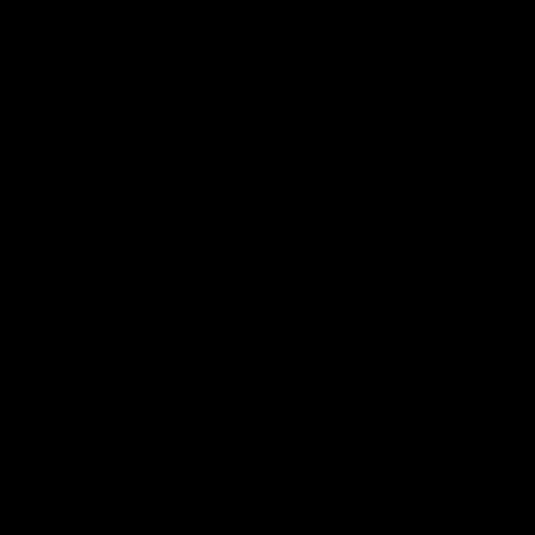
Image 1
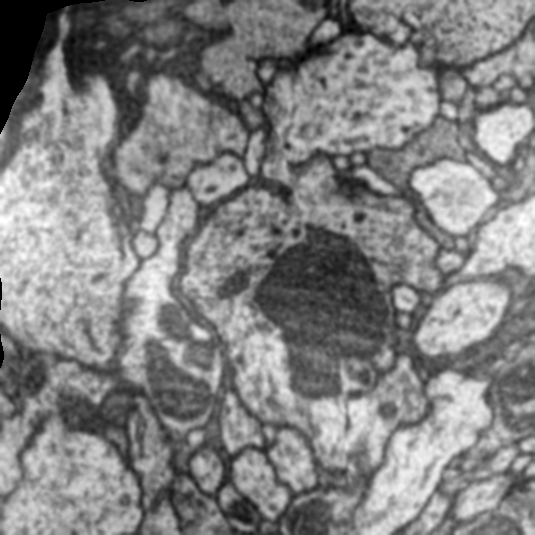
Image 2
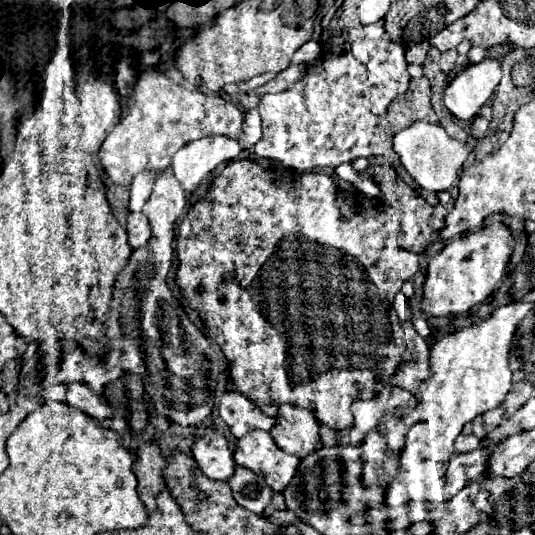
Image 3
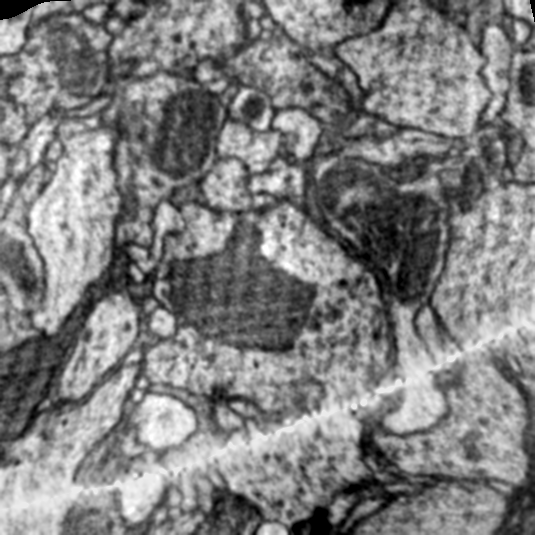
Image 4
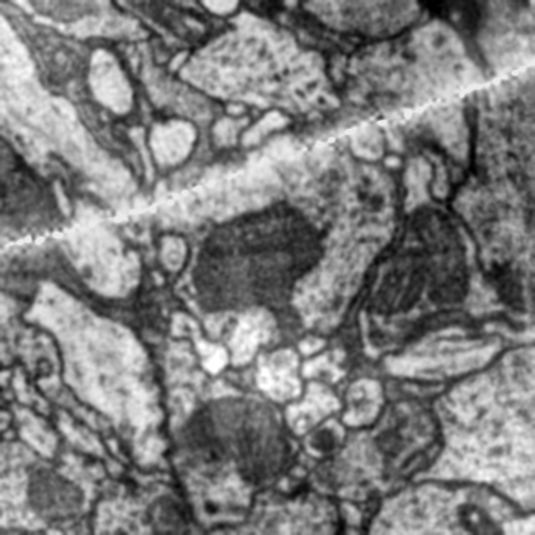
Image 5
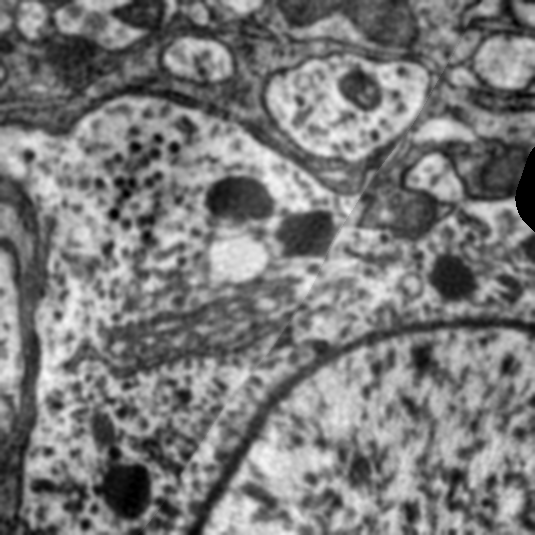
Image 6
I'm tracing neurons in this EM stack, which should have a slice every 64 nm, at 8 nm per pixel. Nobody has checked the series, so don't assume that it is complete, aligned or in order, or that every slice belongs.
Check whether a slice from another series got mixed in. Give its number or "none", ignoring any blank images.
6

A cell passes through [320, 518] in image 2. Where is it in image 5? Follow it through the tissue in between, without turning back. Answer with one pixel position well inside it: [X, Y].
[230, 443]

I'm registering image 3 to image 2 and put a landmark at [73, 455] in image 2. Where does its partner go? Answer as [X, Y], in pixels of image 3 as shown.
[63, 443]

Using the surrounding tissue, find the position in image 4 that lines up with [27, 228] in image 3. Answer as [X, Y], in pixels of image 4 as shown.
[531, 298]

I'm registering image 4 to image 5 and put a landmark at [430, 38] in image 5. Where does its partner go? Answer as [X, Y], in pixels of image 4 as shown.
[502, 467]

